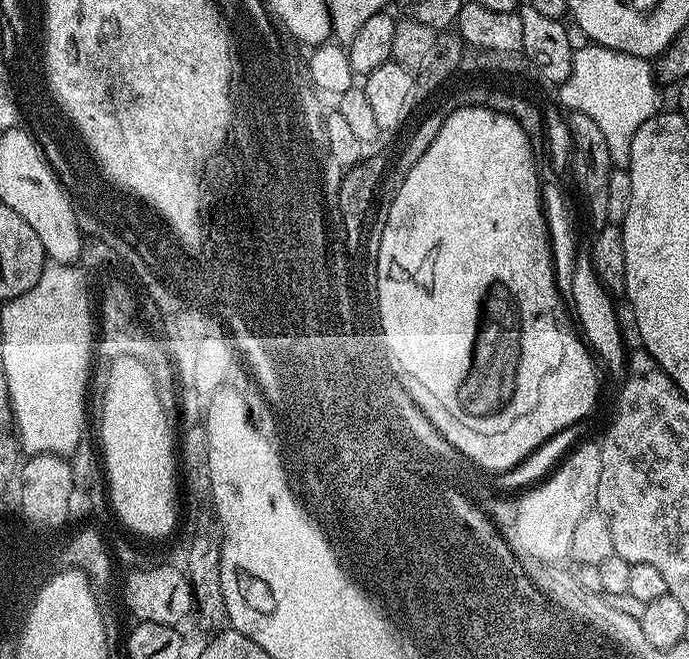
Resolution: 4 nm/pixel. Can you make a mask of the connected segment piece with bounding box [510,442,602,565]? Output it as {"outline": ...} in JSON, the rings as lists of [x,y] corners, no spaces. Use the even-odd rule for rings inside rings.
{"outline":[[[577,443],[576,447],[560,461],[558,467],[539,484],[527,489],[516,500],[518,519],[511,528],[512,544],[521,552],[521,557],[547,557],[555,565],[572,550],[574,530],[578,522],[593,511],[598,490],[598,478],[602,478],[602,454],[599,443]]]}

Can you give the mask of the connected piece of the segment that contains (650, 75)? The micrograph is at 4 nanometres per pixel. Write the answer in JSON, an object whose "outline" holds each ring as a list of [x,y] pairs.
{"outline":[[[591,42],[584,49],[573,51],[570,74],[558,88],[560,100],[568,112],[586,114],[586,118],[590,118],[598,125],[598,130],[602,130],[610,158],[616,166],[627,165],[630,142],[634,142],[638,126],[661,111],[659,90],[651,59],[610,50]]]}

